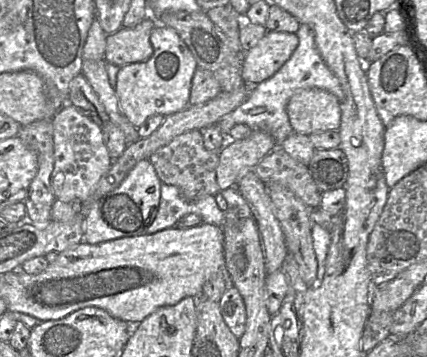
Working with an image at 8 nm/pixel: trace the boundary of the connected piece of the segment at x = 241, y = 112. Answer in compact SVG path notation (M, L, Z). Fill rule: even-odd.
M300 24L297 36L299 43L289 60L273 76L252 86L247 99L217 123L226 137L235 125L246 124L269 133L275 140L276 147L281 147L283 141L294 132L287 113L287 104L297 91L318 88L335 95L340 101L344 99L338 78L325 64L316 47L312 28L307 24Z

